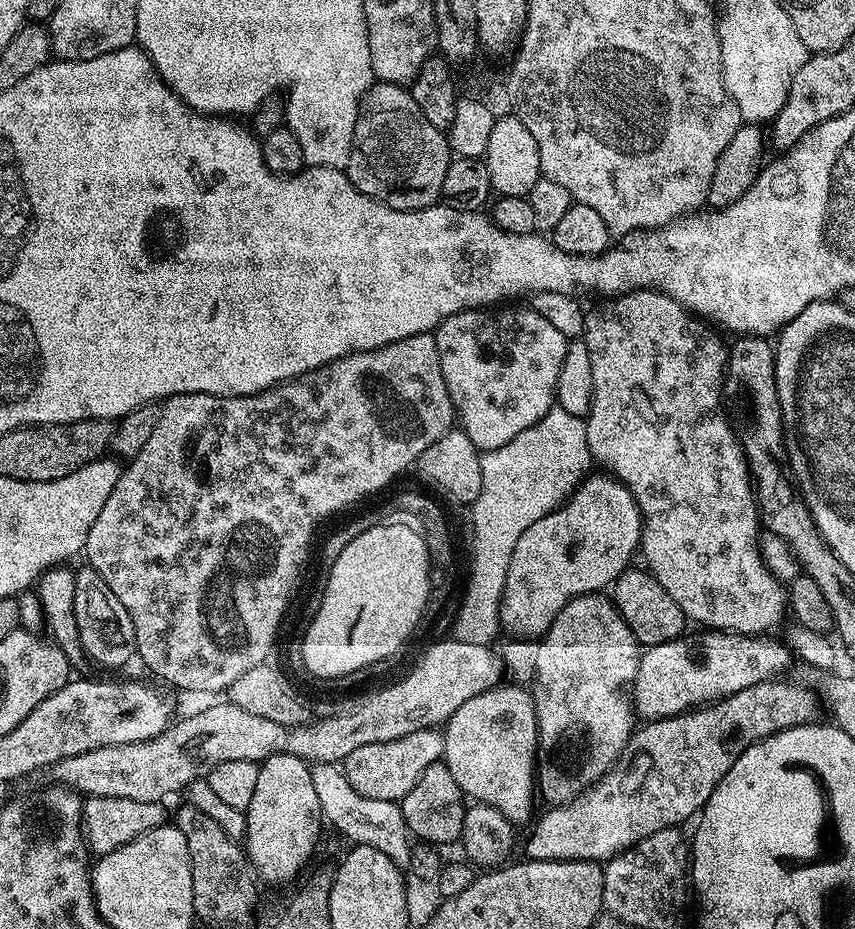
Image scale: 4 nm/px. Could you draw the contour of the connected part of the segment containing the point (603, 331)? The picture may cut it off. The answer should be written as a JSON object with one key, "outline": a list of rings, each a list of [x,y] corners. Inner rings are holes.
{"outline":[[[655,290],[626,292],[615,298],[605,299],[597,308],[589,307],[584,318],[584,335],[586,350],[590,350],[590,370],[594,370],[594,391],[592,405],[586,417],[586,442],[590,446],[590,454],[603,471],[628,487],[634,502],[640,511],[642,527],[640,529],[639,551],[644,552],[647,571],[659,582],[662,590],[678,602],[689,621],[697,620],[705,629],[717,632],[741,632],[744,636],[764,634],[786,616],[788,593],[785,585],[764,565],[760,557],[758,543],[758,509],[754,495],[754,485],[748,471],[748,459],[744,456],[744,447],[730,423],[729,417],[720,409],[724,390],[724,374],[728,362],[728,348],[723,344],[703,319],[697,318],[687,308],[683,308],[676,300]]]}

